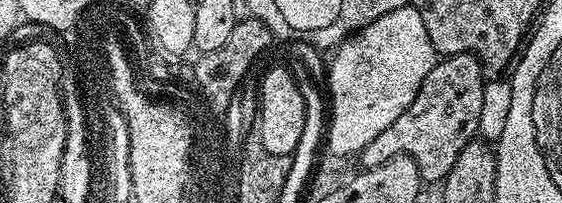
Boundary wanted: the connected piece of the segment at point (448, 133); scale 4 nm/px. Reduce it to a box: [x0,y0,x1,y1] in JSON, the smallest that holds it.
[357,52,485,185]

